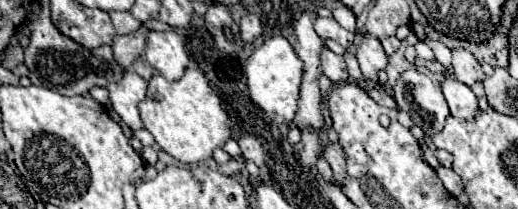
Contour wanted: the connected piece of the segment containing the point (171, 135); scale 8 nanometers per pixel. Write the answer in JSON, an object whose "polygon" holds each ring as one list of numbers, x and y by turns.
{"polygon":[[185,69,177,81,167,81,153,75,145,101,139,103,139,113,145,129,155,137,155,143,185,165,195,165,211,157,213,149,221,147,229,137,229,119,221,109,219,95,209,87,207,77,199,69]]}

